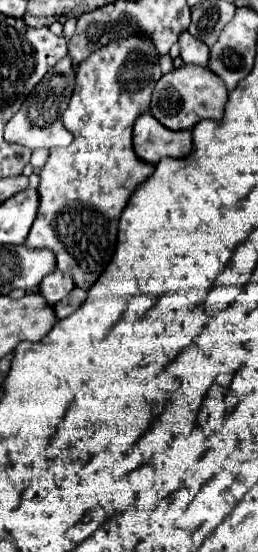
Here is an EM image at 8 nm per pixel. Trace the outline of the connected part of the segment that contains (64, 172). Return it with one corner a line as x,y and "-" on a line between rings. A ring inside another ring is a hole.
123,40
123,44
101,48
99,52
93,52
83,64
79,64
75,72
75,92
63,114
63,124
75,136
75,140
67,148
49,150
51,156
41,170
41,184
37,188
41,198
39,212
25,242
25,246
33,250
51,250
57,258
57,270
69,272
75,280
75,288
89,290
107,268
117,244
119,216
135,186
155,170
153,164
137,158
131,144
131,132
135,120
149,110
151,92
159,78
159,54
155,48
151,48
151,44
147,44
147,40

